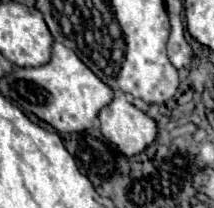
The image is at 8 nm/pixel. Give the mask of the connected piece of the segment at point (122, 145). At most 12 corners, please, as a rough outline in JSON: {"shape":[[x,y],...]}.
{"shape":[[123,96],[99,112],[103,136],[125,156],[157,138],[157,124]]}

